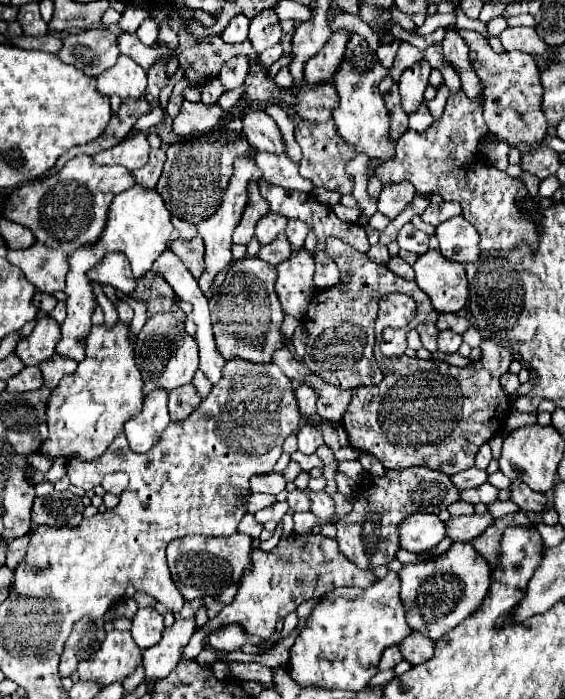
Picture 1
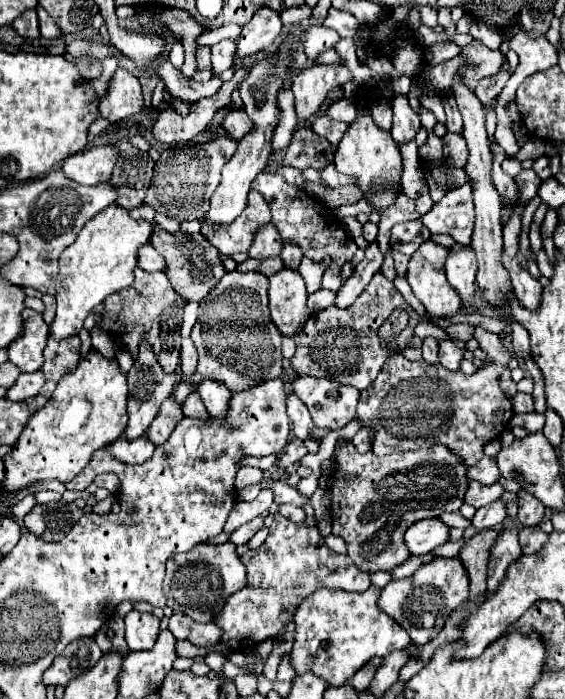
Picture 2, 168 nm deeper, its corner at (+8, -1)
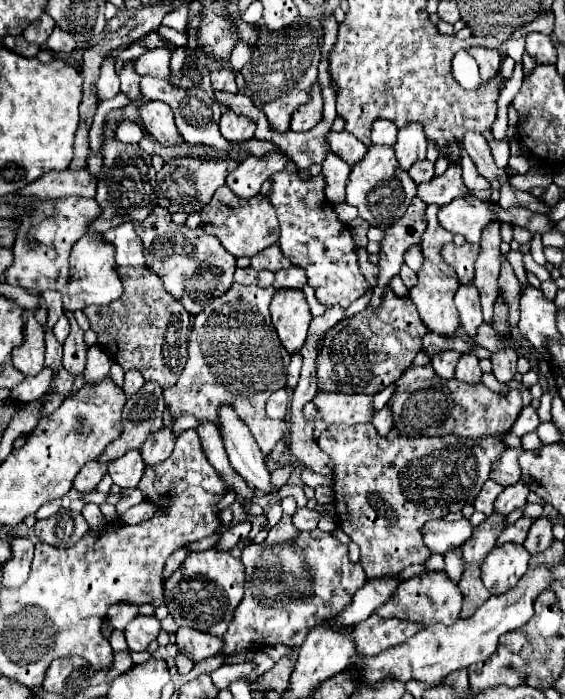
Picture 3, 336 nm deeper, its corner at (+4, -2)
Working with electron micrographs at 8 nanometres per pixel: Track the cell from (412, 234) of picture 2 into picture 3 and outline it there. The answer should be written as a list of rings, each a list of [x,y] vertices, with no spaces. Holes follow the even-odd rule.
[[[414,246],[414,248],[410,248],[410,252],[406,252],[406,264],[408,264],[414,272],[418,272],[418,270],[422,268],[422,262],[424,262],[424,256],[422,256],[422,252],[420,252],[420,246]]]

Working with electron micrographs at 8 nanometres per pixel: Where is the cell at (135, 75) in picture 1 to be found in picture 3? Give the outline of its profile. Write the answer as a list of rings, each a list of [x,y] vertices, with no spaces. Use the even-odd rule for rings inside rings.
[[[146,102],[140,106],[140,118],[146,124],[148,136],[152,136],[158,144],[168,148],[178,148],[184,140],[174,124],[174,116],[170,106],[164,102]]]

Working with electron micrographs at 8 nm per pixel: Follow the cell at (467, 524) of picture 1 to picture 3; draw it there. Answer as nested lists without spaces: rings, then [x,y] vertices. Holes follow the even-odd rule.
[[[522,480],[516,482],[516,484],[512,484],[512,486],[506,486],[504,492],[502,492],[502,494],[498,496],[498,500],[496,500],[496,512],[500,512],[500,514],[510,514],[512,510],[524,506],[528,492],[530,492],[530,490],[528,490],[528,486],[526,486]]]

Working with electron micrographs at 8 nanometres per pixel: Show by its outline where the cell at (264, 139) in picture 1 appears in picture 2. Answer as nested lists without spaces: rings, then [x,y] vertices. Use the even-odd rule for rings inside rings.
[[[232,109],[232,111],[224,117],[222,125],[224,125],[224,129],[228,131],[228,135],[230,135],[232,139],[236,139],[236,141],[240,141],[244,135],[248,135],[248,133],[252,131],[252,127],[254,127],[252,119],[246,115],[244,109]]]

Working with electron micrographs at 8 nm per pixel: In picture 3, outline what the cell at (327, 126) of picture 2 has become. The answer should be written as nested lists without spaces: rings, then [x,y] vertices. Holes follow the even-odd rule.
[[[330,132],[328,134],[328,144],[332,148],[332,152],[336,156],[340,156],[344,162],[348,162],[350,166],[358,164],[366,152],[368,152],[368,146],[364,146],[356,136],[350,136],[348,132]]]

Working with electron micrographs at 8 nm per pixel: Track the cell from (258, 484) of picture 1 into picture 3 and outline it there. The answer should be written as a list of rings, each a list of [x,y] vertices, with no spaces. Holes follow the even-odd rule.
[[[200,424],[196,432],[198,432],[198,436],[200,436],[200,442],[202,442],[202,448],[204,448],[204,452],[206,452],[208,462],[216,468],[218,476],[226,482],[228,490],[236,492],[236,496],[240,496],[240,498],[252,498],[252,496],[254,496],[254,490],[252,490],[252,488],[242,480],[242,476],[238,476],[238,472],[230,466],[228,456],[226,456],[224,442],[222,442],[222,436],[220,436],[220,432],[216,430],[216,426],[212,426],[212,424]]]

